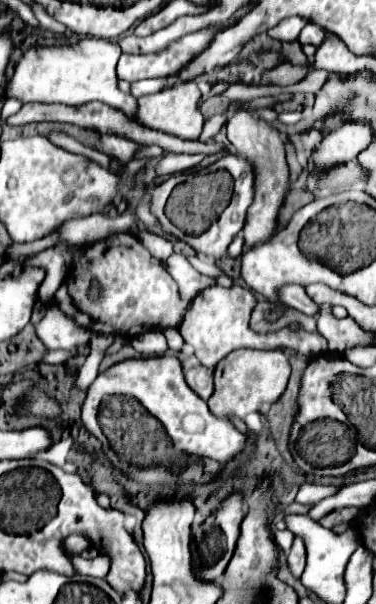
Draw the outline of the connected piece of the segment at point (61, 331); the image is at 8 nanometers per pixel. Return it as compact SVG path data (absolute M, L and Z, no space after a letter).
M55 306L47 308L45 318L35 326L37 336L49 350L73 350L87 346L91 340L91 332L77 326L73 318L65 316Z

